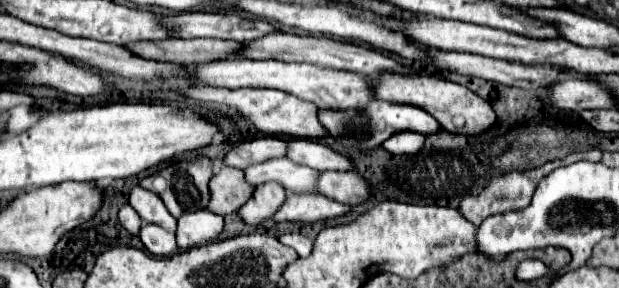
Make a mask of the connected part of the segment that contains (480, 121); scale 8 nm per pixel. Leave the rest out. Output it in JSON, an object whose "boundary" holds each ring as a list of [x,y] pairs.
{"boundary":[[[384,73],[376,77],[374,93],[376,93],[376,99],[390,101],[390,103],[408,103],[408,105],[416,105],[428,111],[440,123],[440,127],[450,133],[472,137],[472,135],[482,135],[498,125],[496,113],[488,101],[478,97],[468,87],[462,87],[458,83],[444,81],[438,77],[430,77],[430,75],[406,75],[404,77],[404,75]]]}

